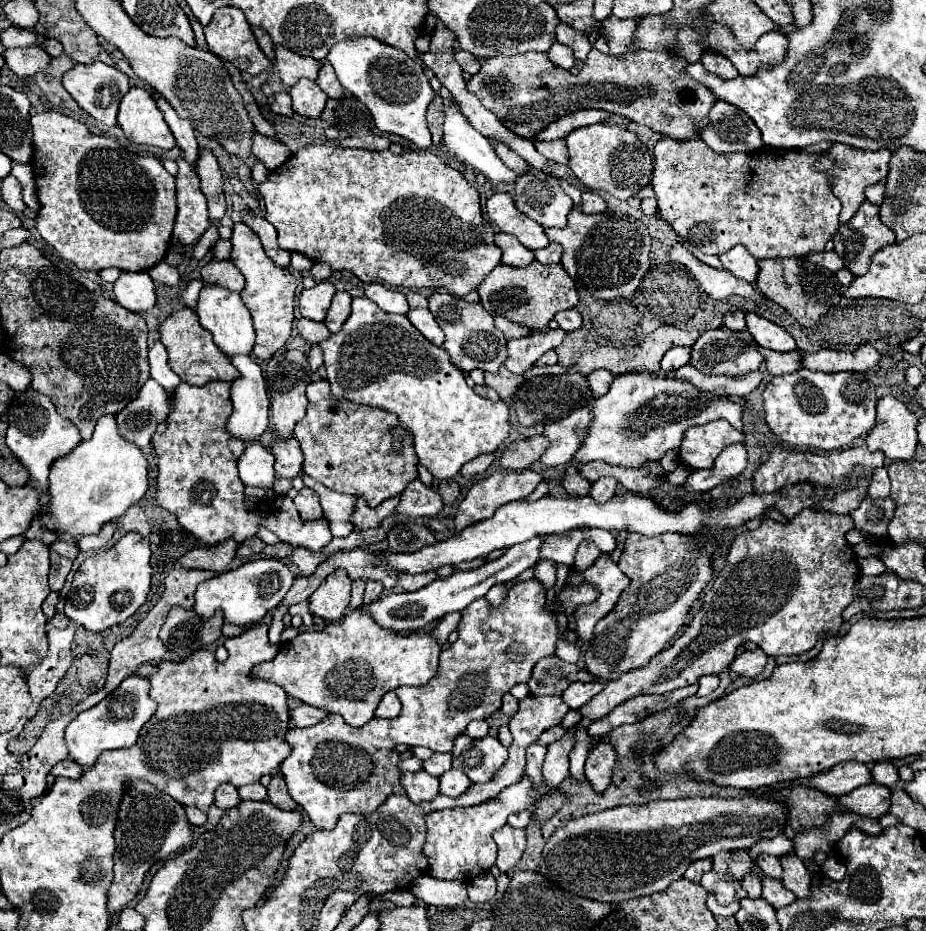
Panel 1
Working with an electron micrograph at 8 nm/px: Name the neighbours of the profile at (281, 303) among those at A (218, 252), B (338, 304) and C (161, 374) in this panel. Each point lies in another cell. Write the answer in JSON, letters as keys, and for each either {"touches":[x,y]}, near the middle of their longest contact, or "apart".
{"A":{"touches":[231,249]},"B":"apart","C":"apart"}

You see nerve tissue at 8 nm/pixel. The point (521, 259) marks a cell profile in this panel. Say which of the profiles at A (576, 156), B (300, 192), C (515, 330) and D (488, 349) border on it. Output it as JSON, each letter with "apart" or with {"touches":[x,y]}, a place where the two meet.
{"A":"apart","B":{"touches":[498,247]},"C":"apart","D":"apart"}

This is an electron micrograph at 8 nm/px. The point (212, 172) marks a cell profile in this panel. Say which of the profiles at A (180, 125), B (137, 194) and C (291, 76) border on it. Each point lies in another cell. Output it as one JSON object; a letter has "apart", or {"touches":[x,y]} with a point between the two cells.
{"A":{"touches":[197,159]},"B":"apart","C":"apart"}

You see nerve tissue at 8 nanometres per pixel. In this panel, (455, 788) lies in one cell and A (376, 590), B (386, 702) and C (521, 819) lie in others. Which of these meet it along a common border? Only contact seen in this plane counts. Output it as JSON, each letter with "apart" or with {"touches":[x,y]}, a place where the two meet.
{"A":"apart","B":"apart","C":"apart"}

